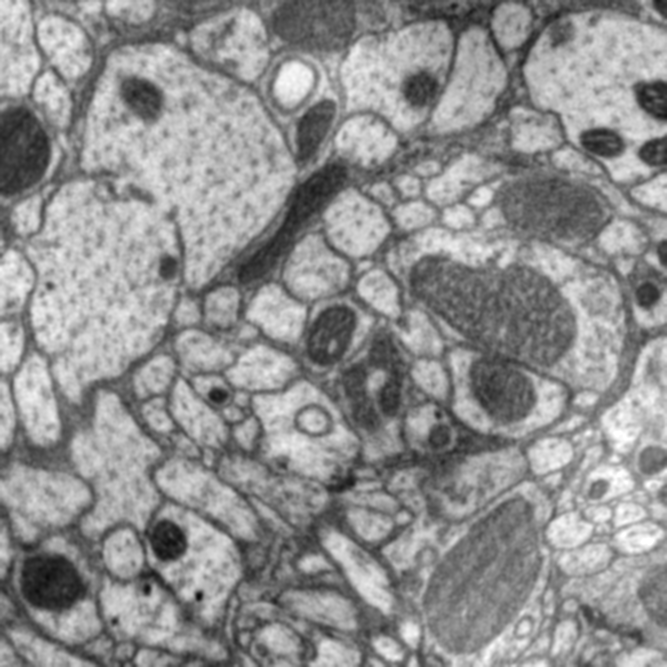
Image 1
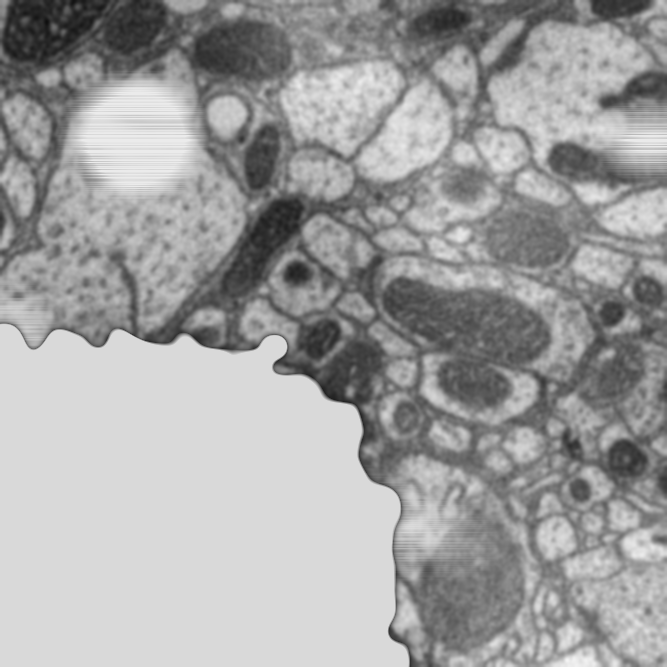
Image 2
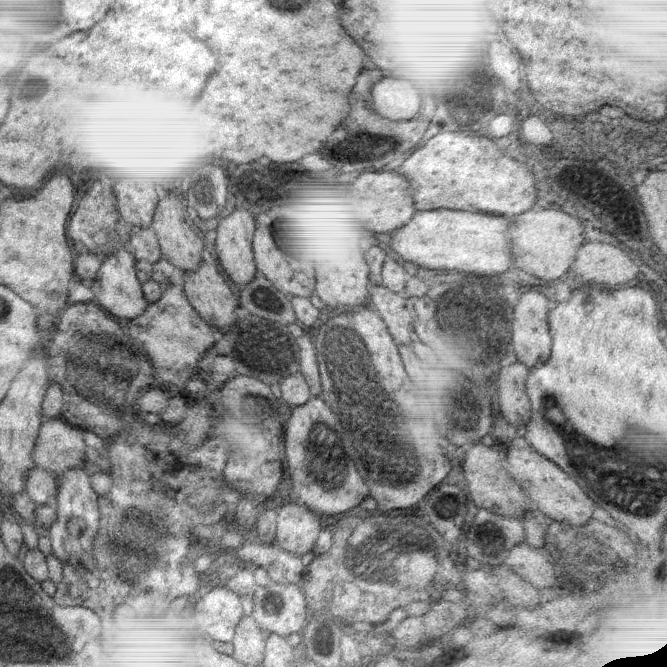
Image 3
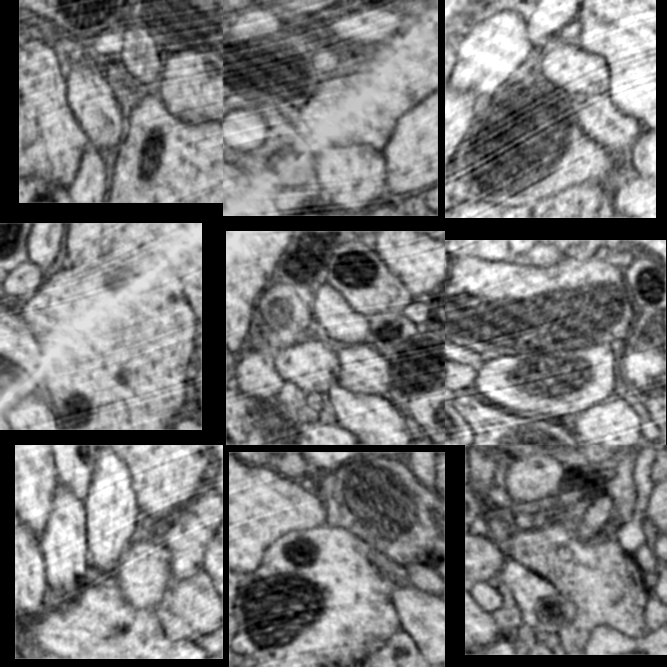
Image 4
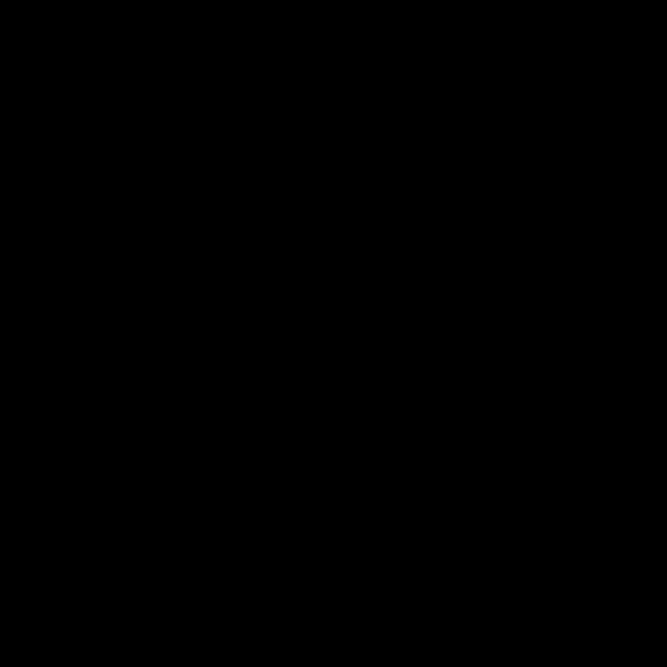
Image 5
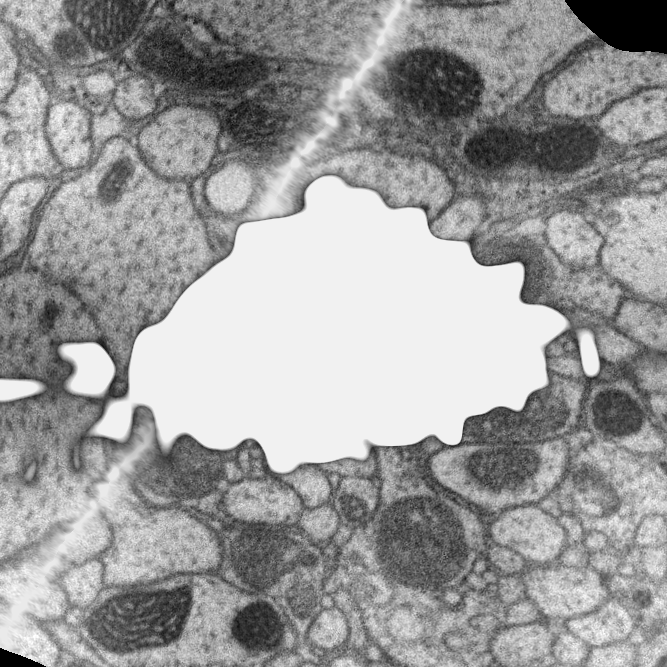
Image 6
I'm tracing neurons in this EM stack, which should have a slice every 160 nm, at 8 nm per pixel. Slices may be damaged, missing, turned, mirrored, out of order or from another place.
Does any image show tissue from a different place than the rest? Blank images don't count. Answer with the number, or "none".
none

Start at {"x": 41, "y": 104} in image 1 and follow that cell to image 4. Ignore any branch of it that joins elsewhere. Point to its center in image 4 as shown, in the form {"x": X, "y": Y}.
{"x": 87, "y": 194}

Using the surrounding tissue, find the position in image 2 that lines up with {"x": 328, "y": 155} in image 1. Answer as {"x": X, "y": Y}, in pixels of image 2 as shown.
{"x": 286, "y": 173}

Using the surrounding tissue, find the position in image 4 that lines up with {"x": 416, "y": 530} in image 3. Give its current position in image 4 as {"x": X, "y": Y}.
{"x": 661, "y": 322}

